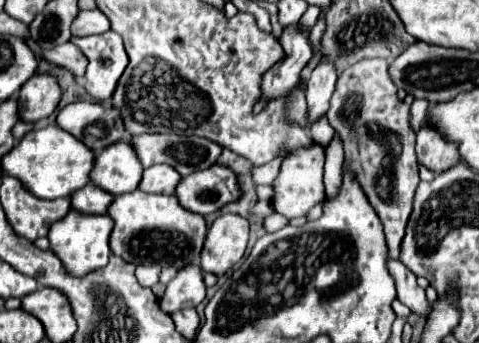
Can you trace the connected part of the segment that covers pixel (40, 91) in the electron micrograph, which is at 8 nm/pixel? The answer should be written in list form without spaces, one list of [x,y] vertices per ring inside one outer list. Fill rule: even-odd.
[[[35,74],[21,86],[17,94],[19,104],[19,120],[23,122],[37,122],[53,114],[61,98],[61,90],[53,76],[49,74]]]

